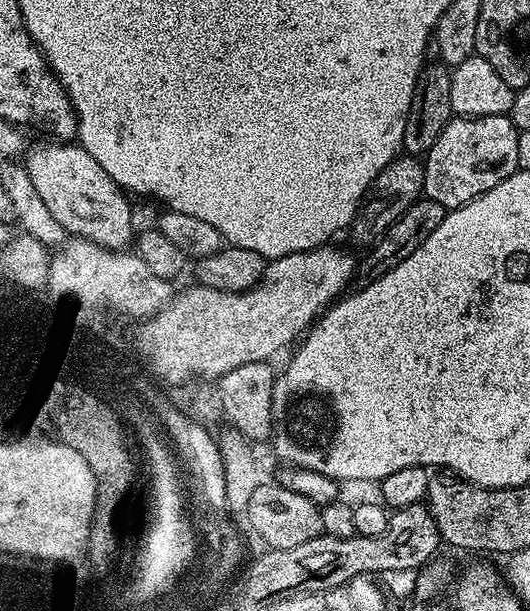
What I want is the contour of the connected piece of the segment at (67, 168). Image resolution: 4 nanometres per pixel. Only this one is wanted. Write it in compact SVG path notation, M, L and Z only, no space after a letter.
M49 142L37 148L23 161L31 184L61 223L66 233L74 237L100 244L104 248L121 250L134 239L133 216L129 213L126 193L118 188L113 179L105 173L103 166L87 154L77 142Z

